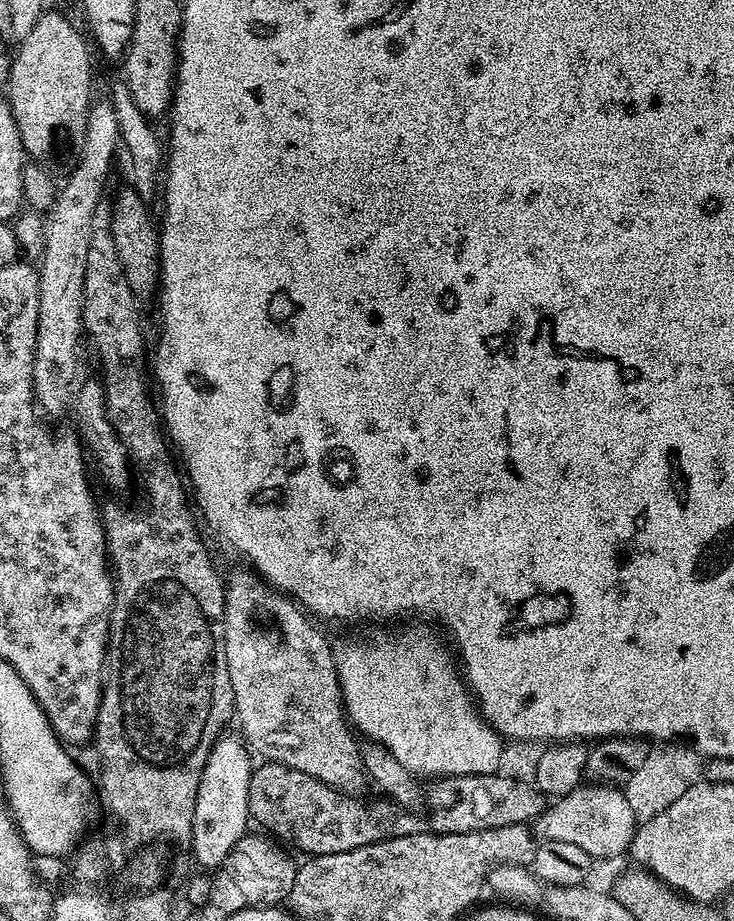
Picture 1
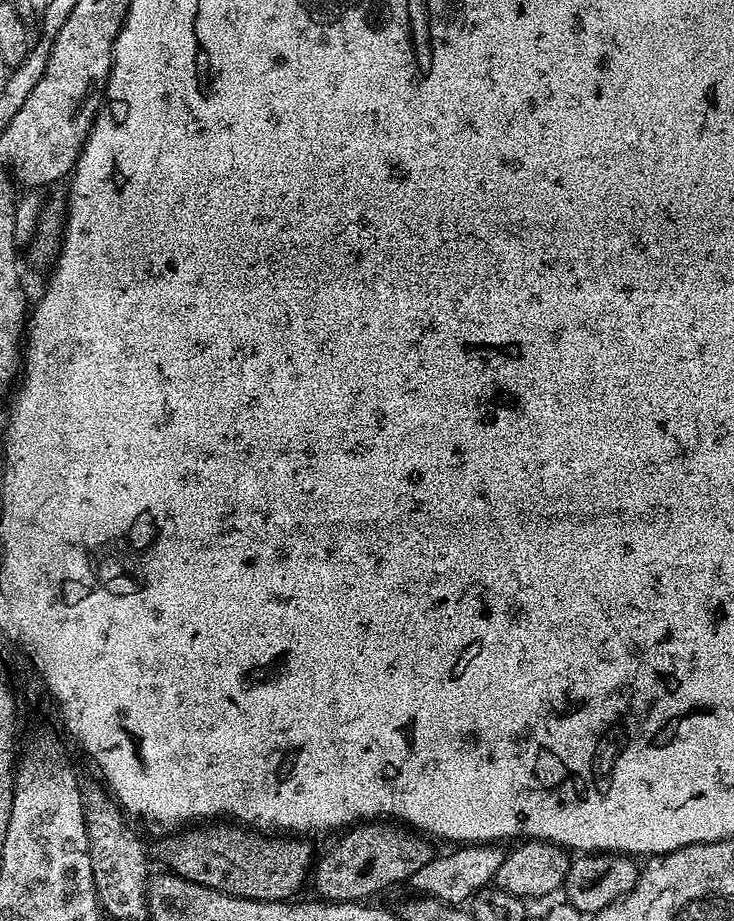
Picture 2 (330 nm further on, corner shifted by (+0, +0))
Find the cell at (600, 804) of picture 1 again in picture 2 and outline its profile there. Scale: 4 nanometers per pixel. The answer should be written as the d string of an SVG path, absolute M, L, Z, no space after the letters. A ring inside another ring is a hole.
M365 822L345 831L340 838L321 860L319 857L315 861L310 876L310 888L312 884L324 902L364 902L376 898L372 896L395 884L403 885L434 855L433 845L423 835L392 822Z

